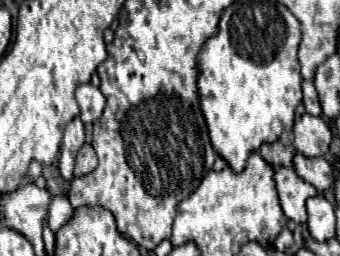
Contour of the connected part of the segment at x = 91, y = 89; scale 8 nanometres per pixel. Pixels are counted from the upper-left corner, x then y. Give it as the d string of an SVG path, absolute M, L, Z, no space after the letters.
M91 83L79 85L77 91L75 91L75 99L77 99L77 103L79 103L81 121L83 121L83 123L93 123L93 121L97 121L97 119L103 115L105 97L103 97L103 93L99 91L99 87L95 87L95 85L91 85Z

